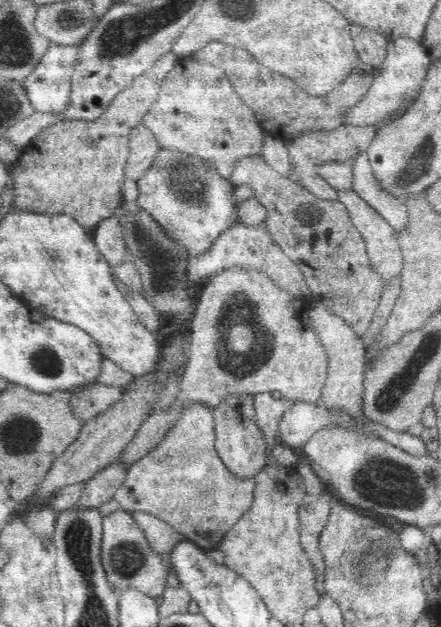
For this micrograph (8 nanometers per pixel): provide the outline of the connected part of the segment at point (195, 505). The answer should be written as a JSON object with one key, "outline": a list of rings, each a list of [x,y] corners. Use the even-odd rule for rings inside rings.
{"outline":[[[184,404],[182,416],[176,425],[167,433],[167,436],[146,457],[138,460],[126,472],[124,485],[116,492],[114,500],[120,508],[130,513],[140,511],[151,514],[166,521],[182,534],[186,540],[195,542],[201,549],[212,550],[218,547],[225,531],[229,531],[238,519],[252,506],[255,477],[240,481],[220,461],[215,448],[215,423],[213,409],[205,404]]]}

